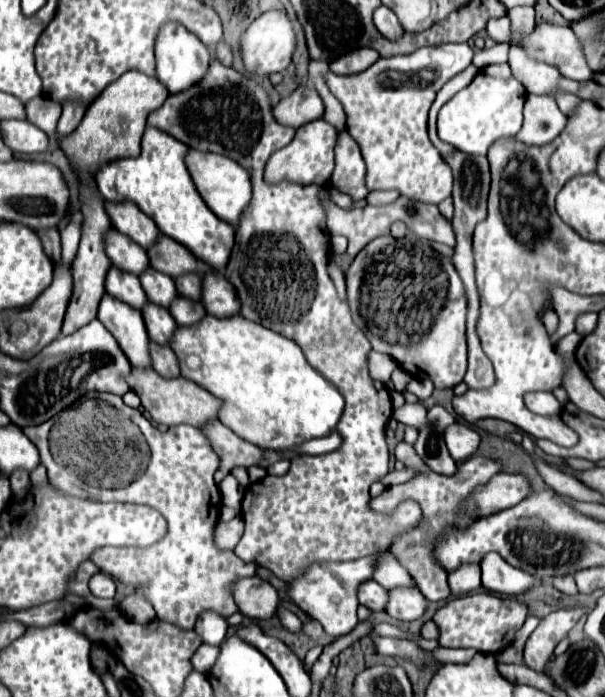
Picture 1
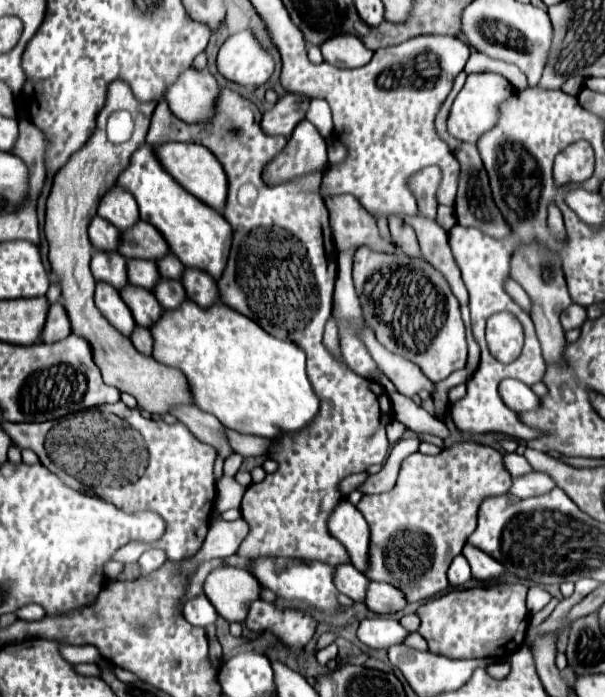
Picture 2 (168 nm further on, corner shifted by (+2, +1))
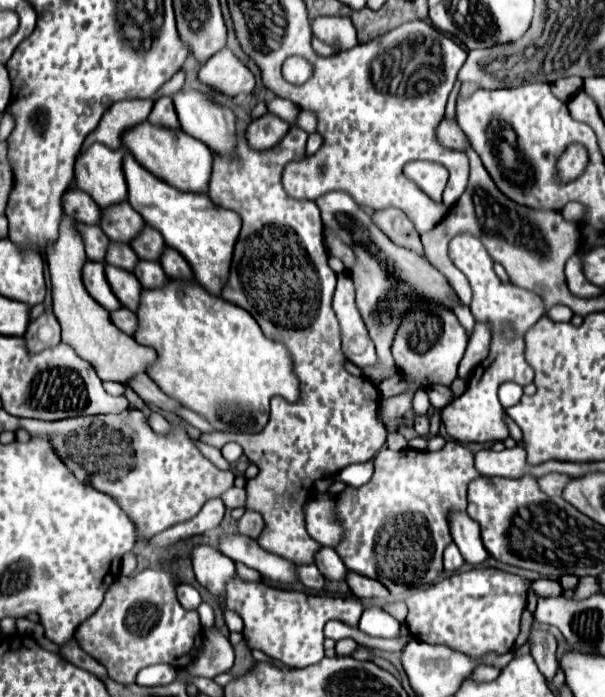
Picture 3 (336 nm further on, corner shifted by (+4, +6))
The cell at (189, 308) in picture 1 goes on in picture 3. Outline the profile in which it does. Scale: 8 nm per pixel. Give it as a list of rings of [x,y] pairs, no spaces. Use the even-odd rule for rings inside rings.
[[[141,260],[141,262],[137,264],[135,276],[139,278],[139,282],[141,282],[141,286],[143,286],[145,290],[161,288],[161,286],[165,286],[167,280],[169,280],[169,278],[165,276],[165,272],[163,272],[163,268],[161,268],[159,262],[147,262],[147,260]]]

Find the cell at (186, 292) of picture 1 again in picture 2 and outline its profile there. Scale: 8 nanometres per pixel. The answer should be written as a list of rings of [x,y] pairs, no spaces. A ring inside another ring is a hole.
[[[167,253],[165,257],[161,257],[157,261],[157,269],[159,269],[159,275],[161,277],[167,277],[167,279],[179,279],[181,277],[181,271],[185,269],[183,263],[173,255],[173,253]]]

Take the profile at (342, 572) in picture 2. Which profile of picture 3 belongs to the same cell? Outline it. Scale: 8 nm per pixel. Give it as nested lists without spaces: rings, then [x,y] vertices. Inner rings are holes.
[[[325,548],[317,552],[315,556],[315,564],[317,568],[321,570],[321,574],[327,578],[327,580],[335,580],[335,582],[341,582],[347,578],[347,568],[343,564],[343,560],[337,556],[337,552],[333,548]]]

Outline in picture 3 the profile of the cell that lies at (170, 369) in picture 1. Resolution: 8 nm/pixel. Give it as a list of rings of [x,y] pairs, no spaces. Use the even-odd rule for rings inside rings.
[[[121,308],[121,310],[113,312],[113,314],[111,314],[111,320],[113,320],[113,324],[115,324],[119,330],[123,330],[123,332],[129,334],[129,336],[133,336],[135,330],[137,330],[137,326],[139,326],[137,314],[131,312],[131,310],[127,310],[127,308]]]

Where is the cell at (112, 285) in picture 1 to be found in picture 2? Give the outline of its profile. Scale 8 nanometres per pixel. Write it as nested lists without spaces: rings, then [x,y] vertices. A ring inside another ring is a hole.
[[[95,251],[91,259],[91,273],[97,281],[111,283],[115,289],[121,289],[127,285],[127,269],[125,269],[125,257],[119,253],[101,253]]]

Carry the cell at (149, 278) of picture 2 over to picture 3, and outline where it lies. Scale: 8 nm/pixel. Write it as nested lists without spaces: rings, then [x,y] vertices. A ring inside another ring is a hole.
[[[111,244],[109,252],[107,252],[107,264],[123,268],[127,272],[133,272],[133,268],[137,266],[139,256],[131,250],[129,244]]]

